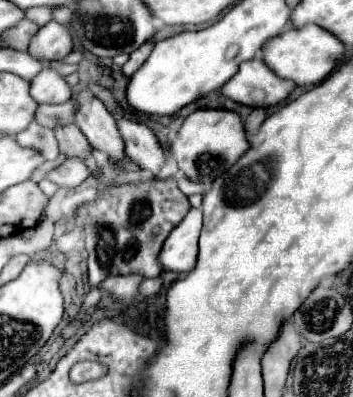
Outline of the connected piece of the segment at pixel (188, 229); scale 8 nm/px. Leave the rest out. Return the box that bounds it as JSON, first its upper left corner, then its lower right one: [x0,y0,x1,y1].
[159,209,201,273]

